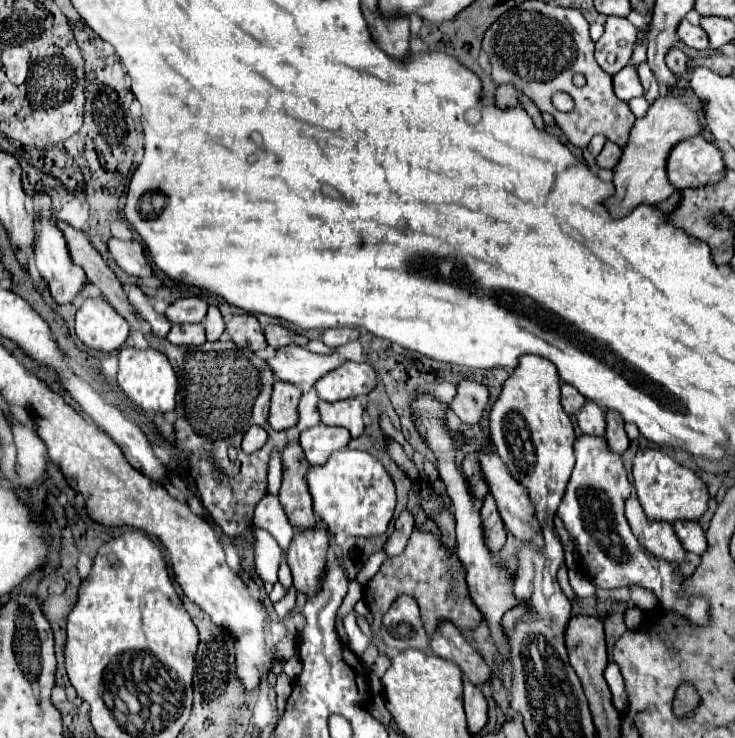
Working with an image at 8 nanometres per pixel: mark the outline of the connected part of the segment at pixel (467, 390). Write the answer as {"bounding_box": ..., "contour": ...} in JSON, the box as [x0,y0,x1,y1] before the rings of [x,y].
{"bounding_box":[450,380,488,424],"contour":[[[460,380],[458,392],[450,404],[452,412],[466,424],[476,424],[488,404],[488,390],[480,382]]]}

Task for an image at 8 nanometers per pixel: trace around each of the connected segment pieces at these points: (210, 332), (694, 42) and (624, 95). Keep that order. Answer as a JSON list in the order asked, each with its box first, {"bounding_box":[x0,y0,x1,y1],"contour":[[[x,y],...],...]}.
[{"bounding_box":[206,306,224,342],"contour":[[[210,306],[208,308],[208,314],[206,314],[206,340],[208,342],[214,342],[220,338],[220,334],[224,332],[224,322],[222,322],[222,314],[216,306]]]},{"bounding_box":[678,20,708,50],"contour":[[[682,20],[678,26],[678,38],[686,42],[690,48],[708,50],[708,36],[702,26],[692,26],[688,20]]]},{"bounding_box":[612,64,642,102],"contour":[[[628,64],[618,74],[614,74],[612,80],[614,80],[614,94],[620,100],[628,102],[636,96],[642,96],[642,84],[638,82],[638,74],[636,74],[636,68],[632,64]]]}]

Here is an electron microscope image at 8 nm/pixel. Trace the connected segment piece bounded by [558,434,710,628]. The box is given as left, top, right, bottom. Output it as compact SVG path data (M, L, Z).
M582 434L574 444L576 466L566 486L562 504L558 506L558 516L562 518L566 530L574 538L576 552L580 556L580 566L586 570L590 580L598 588L632 588L640 586L654 592L664 610L680 614L694 628L704 628L710 624L710 604L702 594L688 594L684 590L686 576L678 572L676 562L666 562L664 558L648 552L630 532L628 520L624 516L624 500L632 494L632 484L628 472L622 464L622 456L610 450L604 436Z

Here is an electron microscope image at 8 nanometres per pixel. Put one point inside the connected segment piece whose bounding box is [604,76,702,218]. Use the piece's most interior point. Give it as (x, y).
(640, 176)

